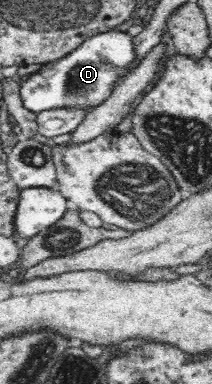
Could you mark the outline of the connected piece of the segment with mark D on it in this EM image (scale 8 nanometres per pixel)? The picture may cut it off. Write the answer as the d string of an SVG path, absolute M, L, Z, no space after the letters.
M108 31L84 40L76 50L62 56L57 63L46 63L37 73L21 84L20 97L24 107L36 114L49 108L74 105L98 106L109 97L118 80L126 76L127 66L133 59L132 37L126 32Z

